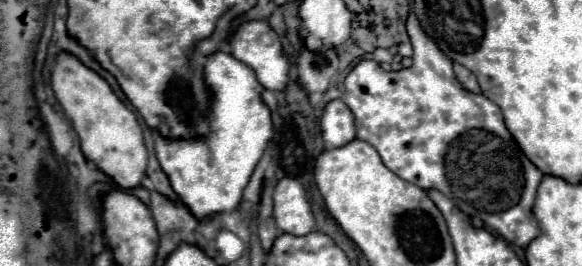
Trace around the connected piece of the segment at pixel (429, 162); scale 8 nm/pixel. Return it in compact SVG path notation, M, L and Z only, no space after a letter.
M409 16L407 32L415 50L411 68L385 72L375 60L363 60L345 78L345 92L341 100L353 112L357 138L375 146L385 166L403 180L423 190L443 192L467 216L481 218L487 228L503 236L507 242L527 248L539 234L531 206L543 172L521 152L505 128L501 108L483 94L473 94L457 82L453 64L445 58L445 54L441 54L441 50L437 50L437 44L421 30L421 26L417 26L417 18Z

